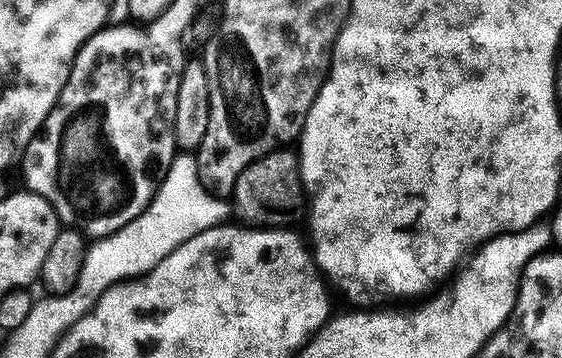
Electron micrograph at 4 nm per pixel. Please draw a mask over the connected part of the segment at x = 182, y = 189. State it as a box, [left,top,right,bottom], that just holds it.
[60,154,231,322]

